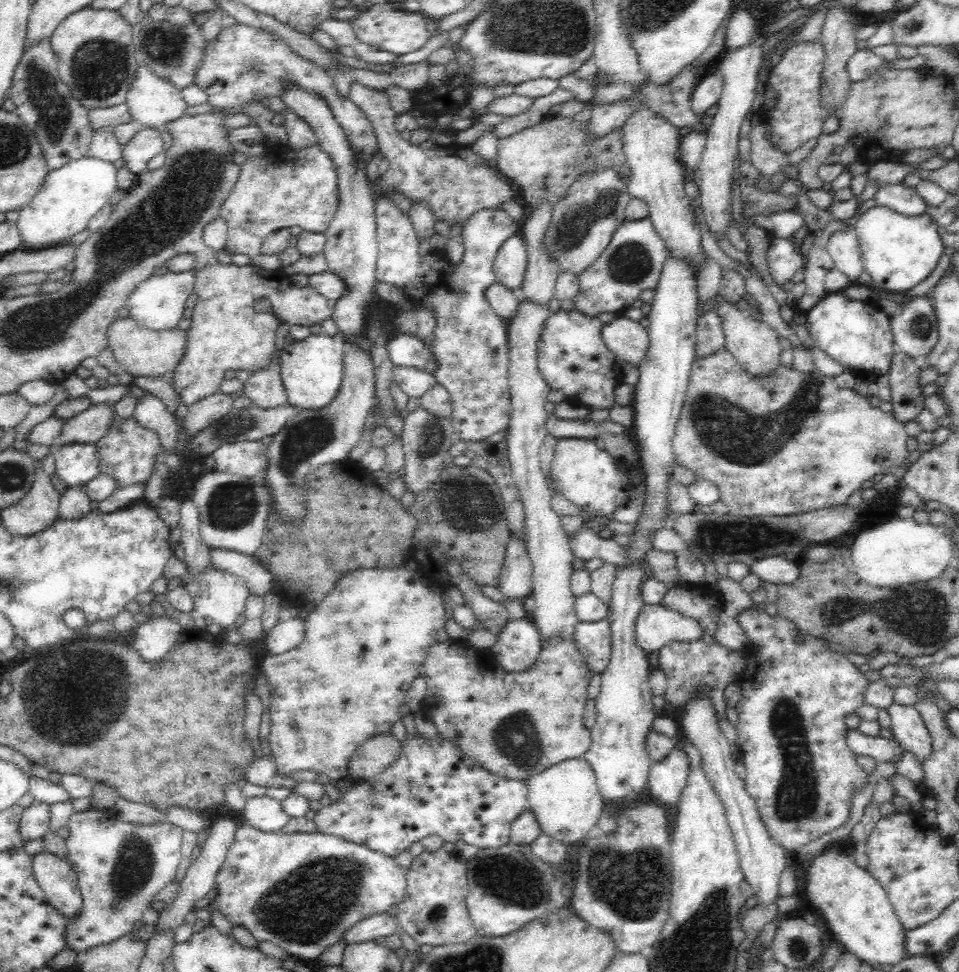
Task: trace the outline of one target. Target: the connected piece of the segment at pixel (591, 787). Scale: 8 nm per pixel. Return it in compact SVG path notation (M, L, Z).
M584 755L559 762L531 776L525 787L530 810L536 815L542 832L571 845L597 831L600 815L605 812L605 803L596 773Z

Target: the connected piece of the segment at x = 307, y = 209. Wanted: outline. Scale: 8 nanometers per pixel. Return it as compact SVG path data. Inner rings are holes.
M317 145L300 150L287 146L272 146L264 156L248 156L249 161L240 166L241 174L233 192L226 198L220 217L228 223L225 250L230 254L246 254L254 258L261 254L263 240L273 232L291 226L299 226L304 232L324 233L338 206L338 179L331 158Z

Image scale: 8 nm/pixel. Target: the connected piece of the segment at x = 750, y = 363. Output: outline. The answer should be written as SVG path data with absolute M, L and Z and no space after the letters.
M723 300L723 304L714 308L723 319L725 348L727 349L744 372L748 372L752 378L772 376L780 368L780 354L782 349L778 343L778 333L762 322L758 316L745 318L732 302Z

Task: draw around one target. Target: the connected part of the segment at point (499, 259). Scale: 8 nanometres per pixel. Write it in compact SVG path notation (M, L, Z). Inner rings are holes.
M515 232L498 247L493 262L497 282L514 291L519 291L527 264L528 253L524 237L520 232Z

